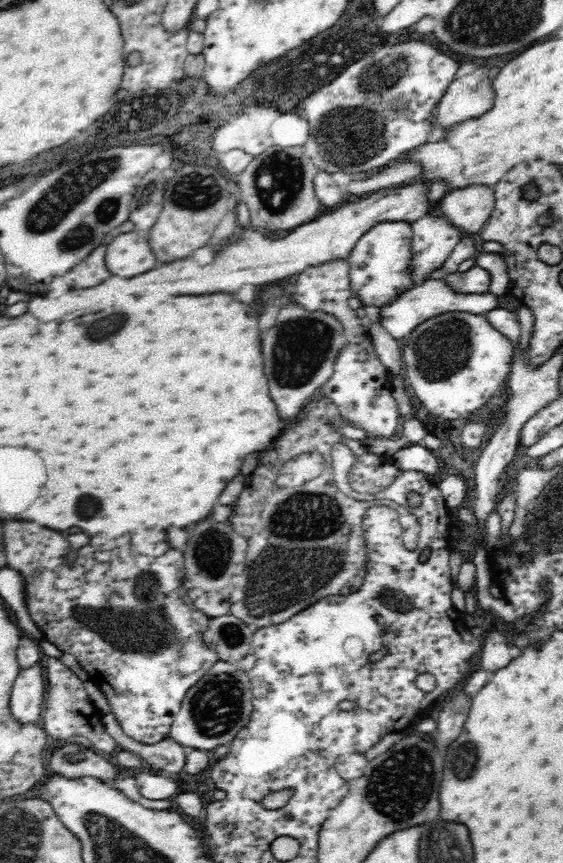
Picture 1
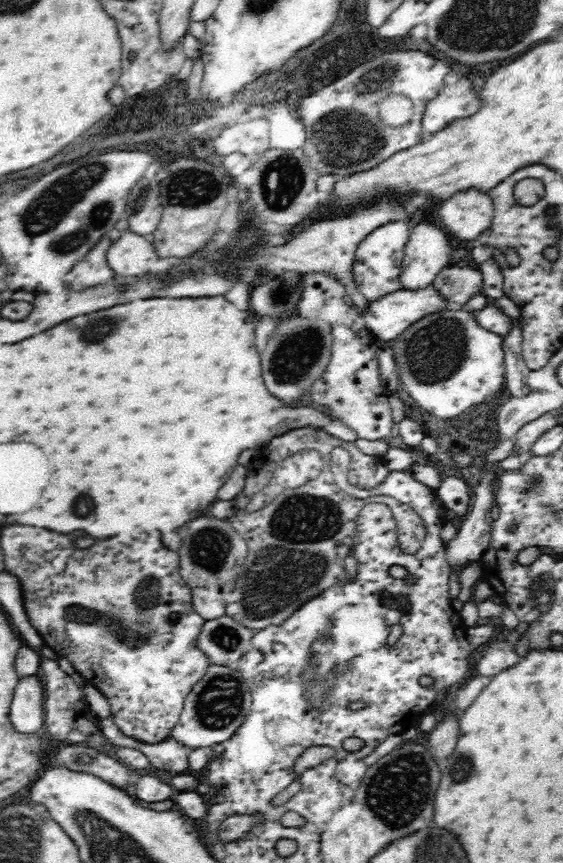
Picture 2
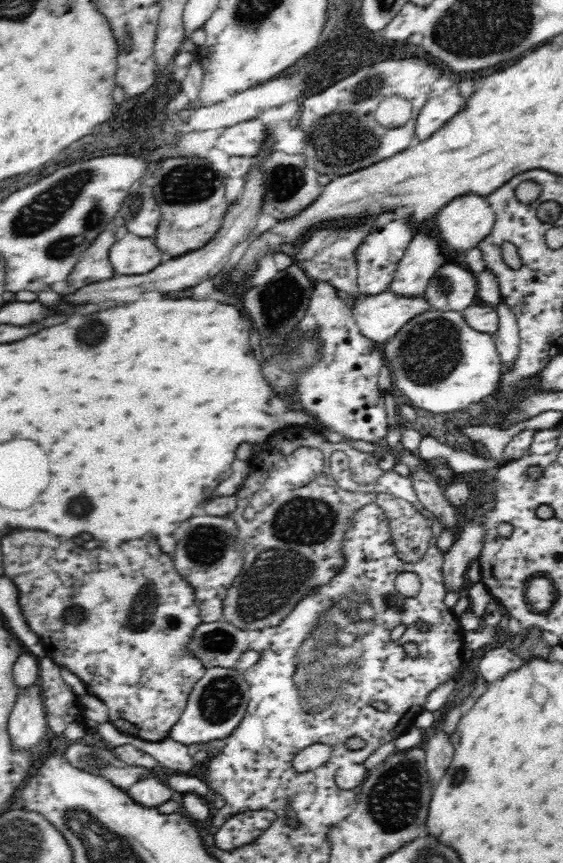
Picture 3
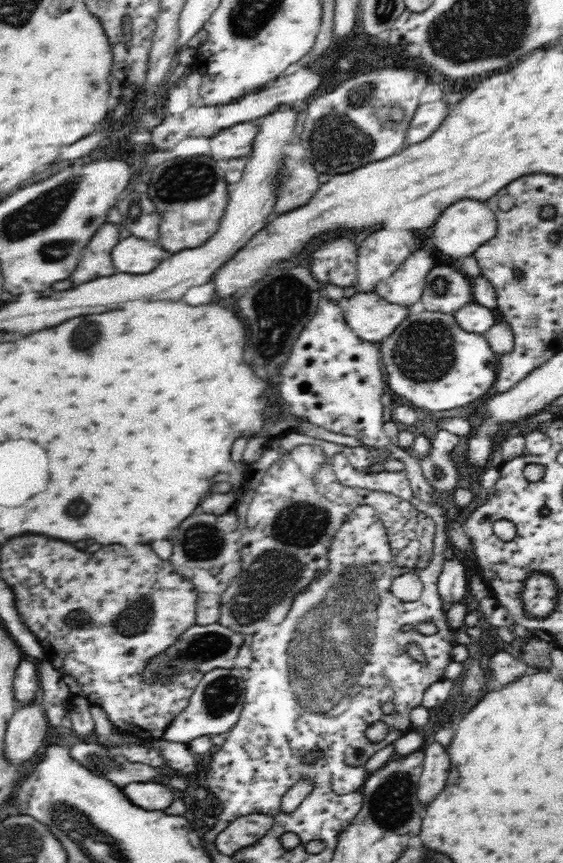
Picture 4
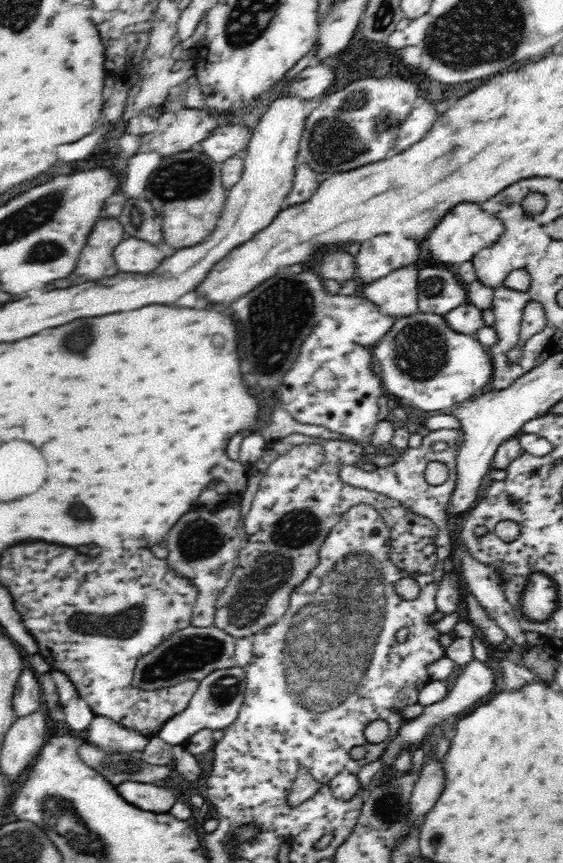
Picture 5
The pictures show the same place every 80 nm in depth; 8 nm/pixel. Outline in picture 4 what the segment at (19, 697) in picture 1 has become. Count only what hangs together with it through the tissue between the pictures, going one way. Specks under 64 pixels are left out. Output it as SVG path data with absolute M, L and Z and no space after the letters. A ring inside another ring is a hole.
M32 703L27 707L17 707L16 712L14 712L14 716L12 716L12 720L8 722L8 732L6 732L6 740L4 740L4 754L6 754L6 758L8 758L8 762L10 764L20 764L19 769L22 767L22 764L27 760L30 760L32 756L38 752L38 749L44 742L44 738L46 739L46 732L48 732L48 724L49 720L45 715L45 710L41 704Z

